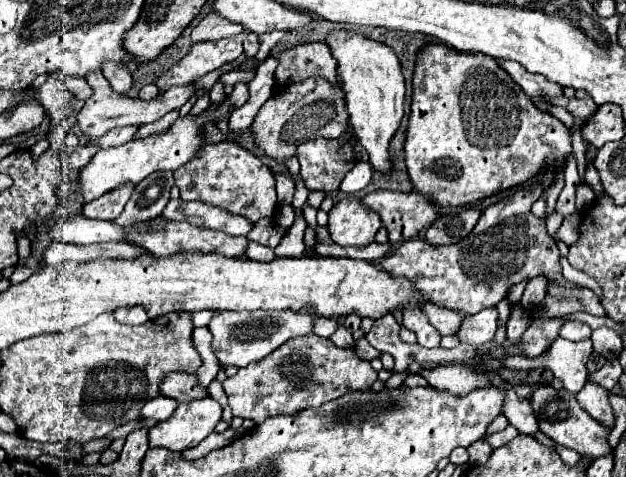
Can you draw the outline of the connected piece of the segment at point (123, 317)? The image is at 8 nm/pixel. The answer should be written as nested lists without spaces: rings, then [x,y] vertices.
[[[133,306],[133,308],[119,308],[115,310],[115,318],[121,324],[129,324],[129,326],[137,326],[137,324],[145,324],[149,320],[145,308],[141,306]]]

